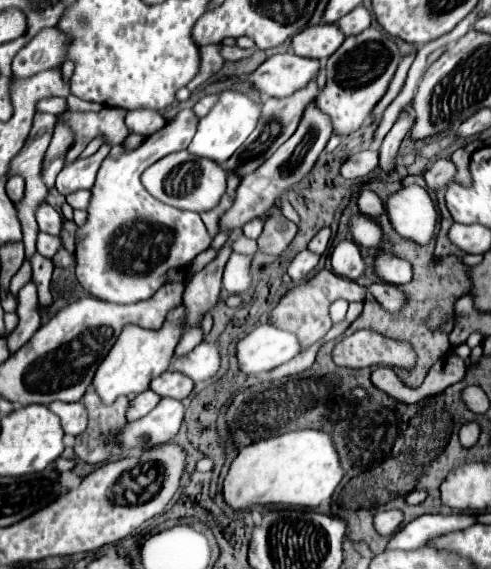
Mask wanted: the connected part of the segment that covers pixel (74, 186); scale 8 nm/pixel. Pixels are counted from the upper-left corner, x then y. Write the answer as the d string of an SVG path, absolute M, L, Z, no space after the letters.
M101 144L101 148L99 148L93 156L89 156L89 158L77 158L73 164L67 164L67 166L59 172L55 188L57 188L63 196L67 196L67 194L71 194L71 192L75 192L75 190L81 190L81 188L91 190L91 186L95 184L97 170L99 170L103 158L109 154L109 150L111 150L111 146Z

